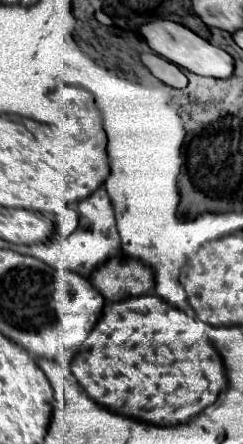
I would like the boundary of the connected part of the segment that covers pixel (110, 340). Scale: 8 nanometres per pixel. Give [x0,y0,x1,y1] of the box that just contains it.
[71,295,227,425]

